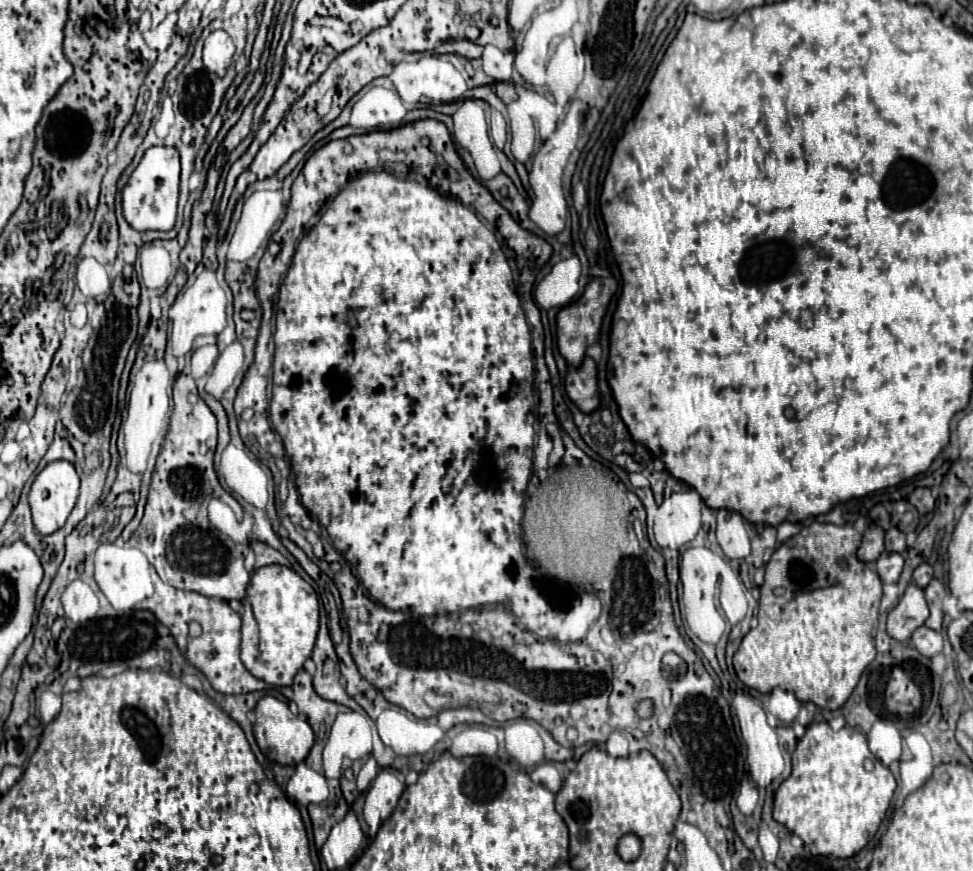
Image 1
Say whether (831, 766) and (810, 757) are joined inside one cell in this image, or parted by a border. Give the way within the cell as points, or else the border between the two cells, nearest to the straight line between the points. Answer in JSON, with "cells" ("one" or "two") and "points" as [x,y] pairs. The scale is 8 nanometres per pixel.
{"cells":"one","points":[[820,767]]}

